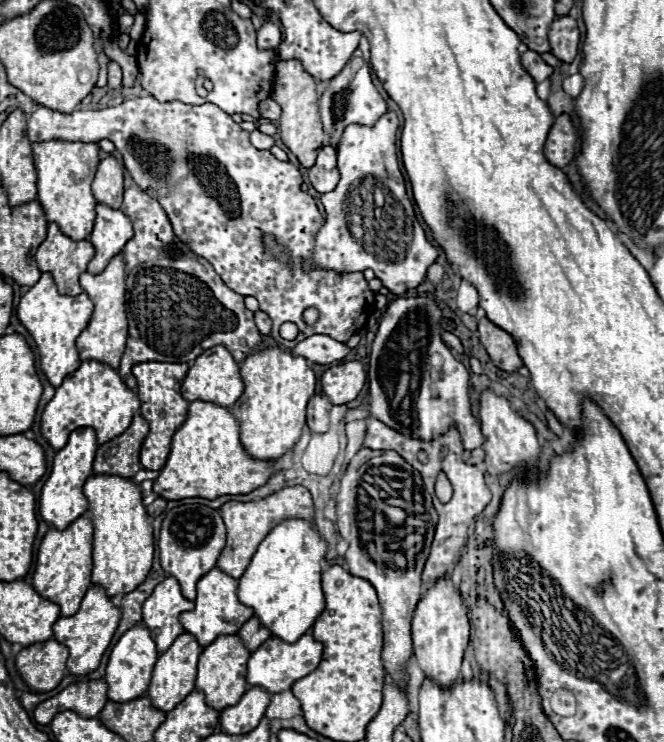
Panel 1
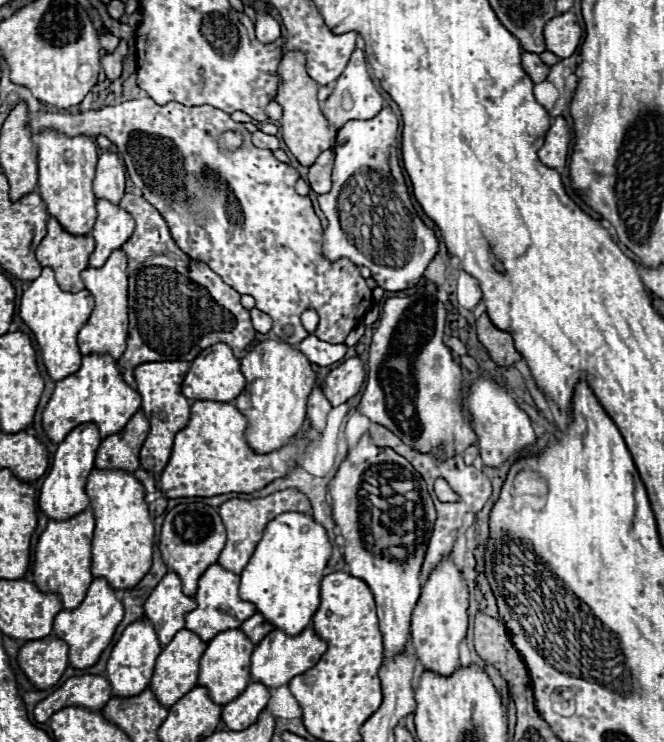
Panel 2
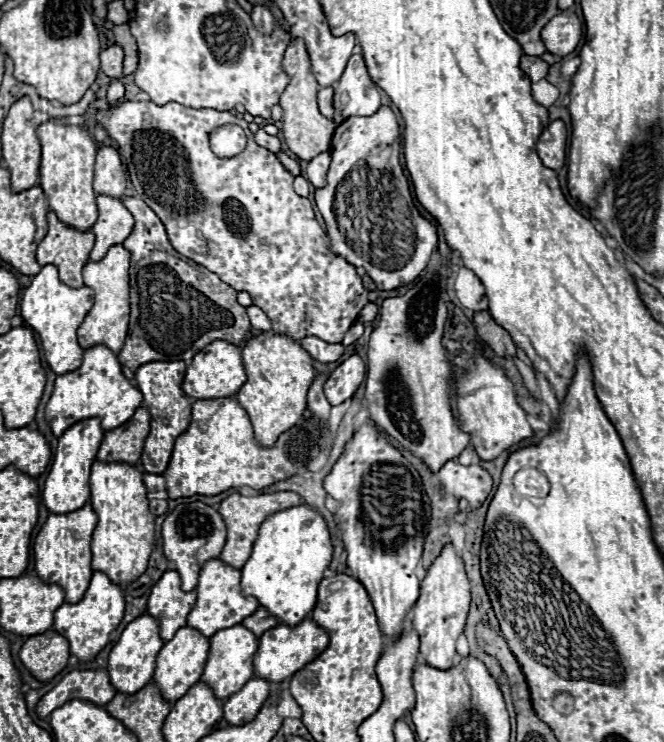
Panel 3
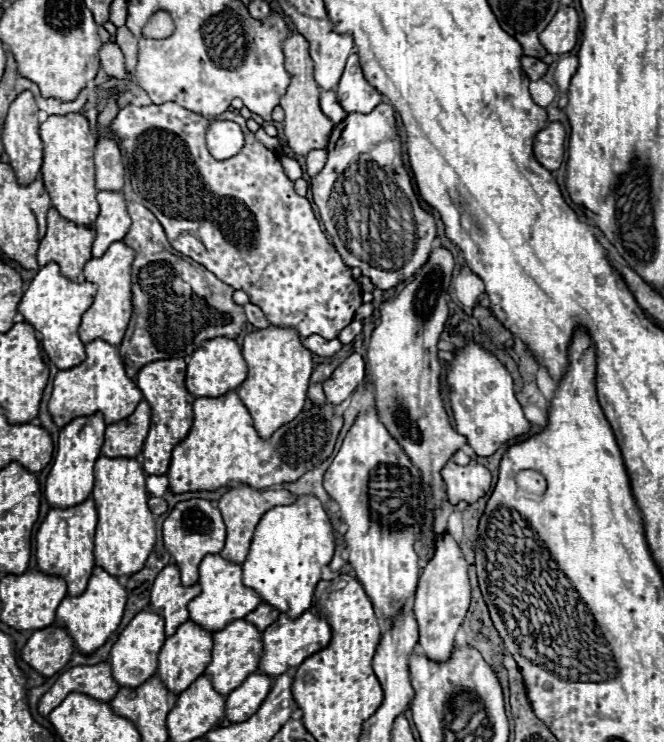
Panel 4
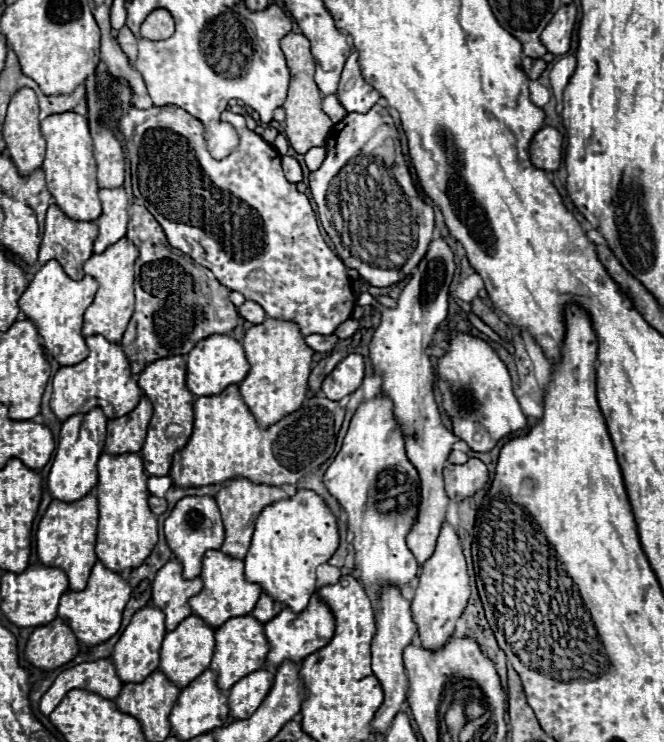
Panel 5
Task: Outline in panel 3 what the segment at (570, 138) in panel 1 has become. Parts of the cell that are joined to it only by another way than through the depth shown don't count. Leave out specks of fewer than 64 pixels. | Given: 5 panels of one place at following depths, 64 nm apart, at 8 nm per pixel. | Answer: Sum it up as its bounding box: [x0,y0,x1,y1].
[536,120,566,170]

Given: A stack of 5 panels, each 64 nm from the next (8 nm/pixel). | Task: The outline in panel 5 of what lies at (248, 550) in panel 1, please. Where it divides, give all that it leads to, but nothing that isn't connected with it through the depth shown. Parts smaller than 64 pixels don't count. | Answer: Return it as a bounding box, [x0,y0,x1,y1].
[216,478,286,558]

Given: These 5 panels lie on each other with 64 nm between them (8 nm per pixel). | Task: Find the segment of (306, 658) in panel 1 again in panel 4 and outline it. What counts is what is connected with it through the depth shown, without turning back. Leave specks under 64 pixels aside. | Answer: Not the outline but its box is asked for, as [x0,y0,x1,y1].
[258,606,332,678]

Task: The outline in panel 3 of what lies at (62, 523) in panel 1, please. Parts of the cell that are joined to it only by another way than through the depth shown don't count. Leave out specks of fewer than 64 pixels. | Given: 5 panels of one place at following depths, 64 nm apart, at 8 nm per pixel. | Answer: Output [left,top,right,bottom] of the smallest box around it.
[42,418,104,514]

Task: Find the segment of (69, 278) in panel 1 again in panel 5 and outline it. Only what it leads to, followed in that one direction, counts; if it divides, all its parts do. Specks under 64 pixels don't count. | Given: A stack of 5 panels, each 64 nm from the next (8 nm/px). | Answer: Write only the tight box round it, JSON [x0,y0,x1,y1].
[38,204,98,280]

